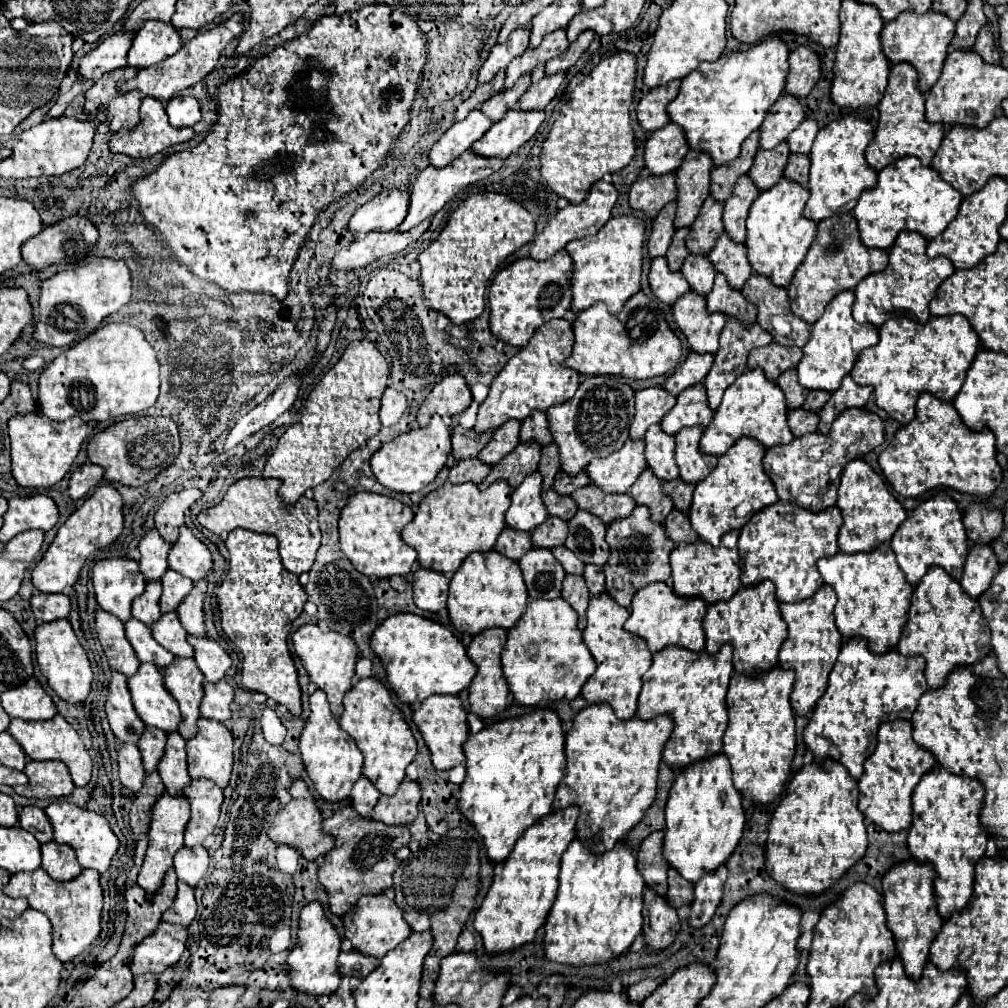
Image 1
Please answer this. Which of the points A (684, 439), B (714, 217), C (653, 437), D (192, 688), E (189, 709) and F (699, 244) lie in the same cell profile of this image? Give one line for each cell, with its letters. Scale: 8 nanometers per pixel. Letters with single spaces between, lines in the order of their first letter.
A
B F
C
D E

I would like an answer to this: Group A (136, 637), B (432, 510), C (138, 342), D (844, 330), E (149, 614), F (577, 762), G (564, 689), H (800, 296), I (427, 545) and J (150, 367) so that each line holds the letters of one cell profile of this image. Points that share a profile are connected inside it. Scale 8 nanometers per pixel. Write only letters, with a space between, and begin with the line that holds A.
A
B I
C J
D
E
F
G
H

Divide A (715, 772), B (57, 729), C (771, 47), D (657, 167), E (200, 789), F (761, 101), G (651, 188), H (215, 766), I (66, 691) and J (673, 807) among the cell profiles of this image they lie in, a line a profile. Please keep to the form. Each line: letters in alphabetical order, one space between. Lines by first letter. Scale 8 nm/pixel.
A J
B
C F
D
E
G
H
I

